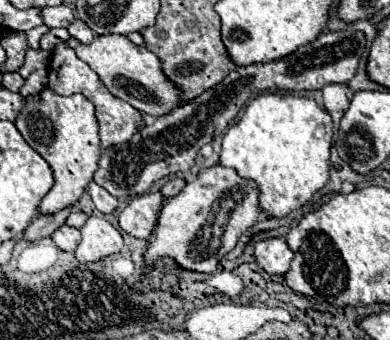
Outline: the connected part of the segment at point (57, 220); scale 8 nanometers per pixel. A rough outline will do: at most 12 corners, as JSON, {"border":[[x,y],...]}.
{"border":[[74,206],[60,212],[36,216],[24,238],[52,236],[66,222]]}

